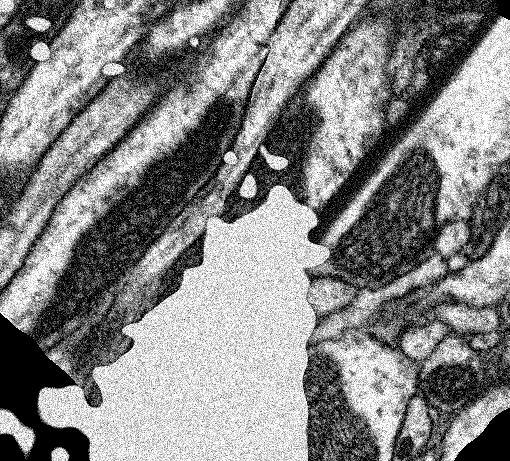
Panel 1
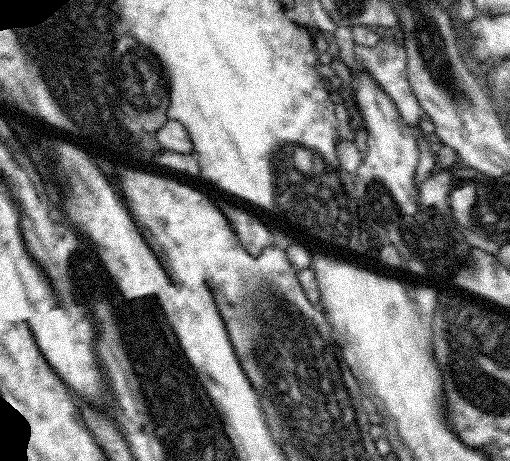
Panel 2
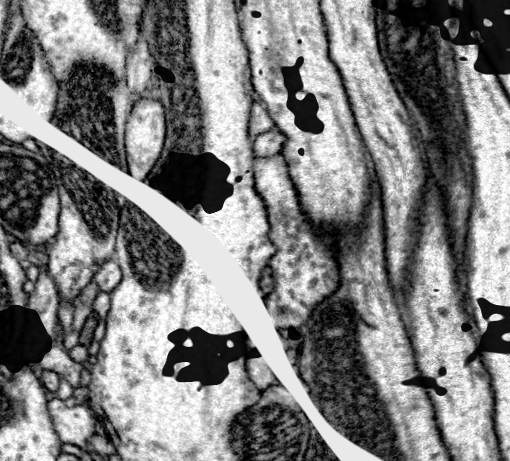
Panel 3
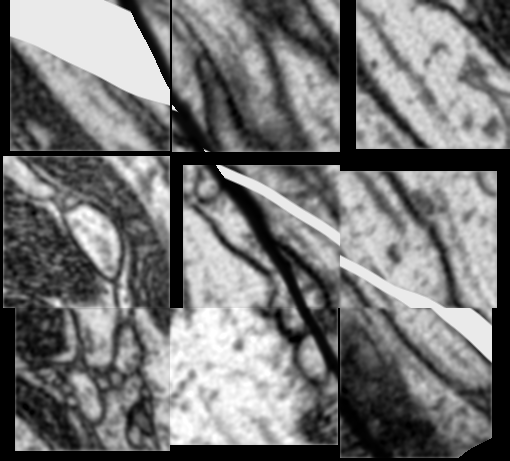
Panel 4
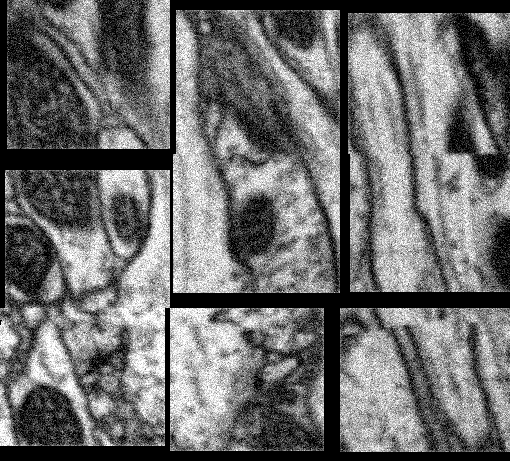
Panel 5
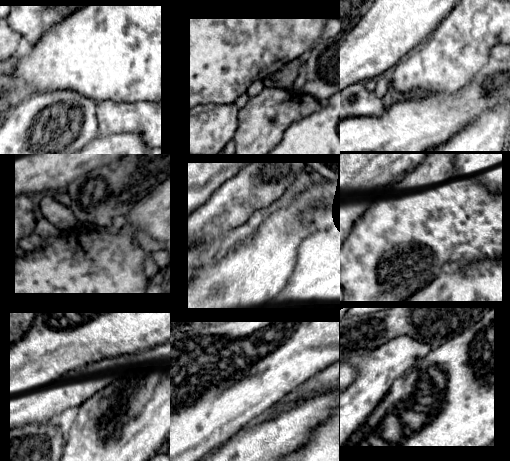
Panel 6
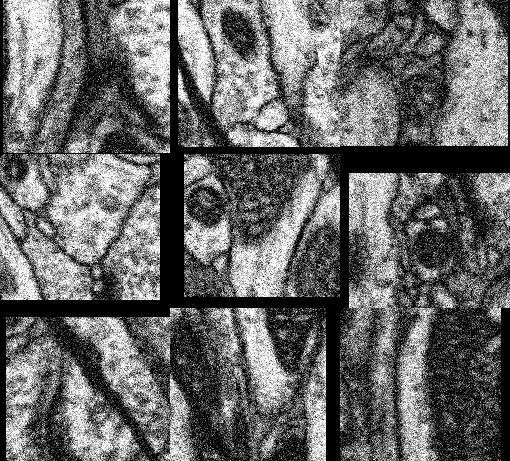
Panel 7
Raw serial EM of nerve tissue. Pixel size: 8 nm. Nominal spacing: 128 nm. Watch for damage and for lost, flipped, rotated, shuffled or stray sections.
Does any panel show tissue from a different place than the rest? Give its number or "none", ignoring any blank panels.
none

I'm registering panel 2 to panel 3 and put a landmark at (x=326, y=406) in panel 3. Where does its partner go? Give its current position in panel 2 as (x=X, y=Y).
(x=111, y=103)

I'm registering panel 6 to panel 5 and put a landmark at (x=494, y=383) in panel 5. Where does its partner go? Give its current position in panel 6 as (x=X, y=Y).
(x=313, y=366)

